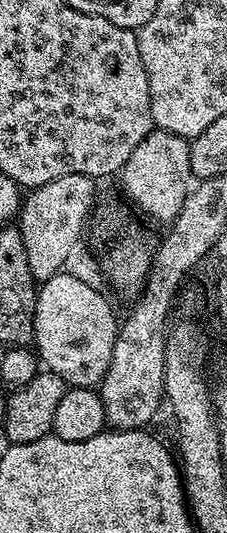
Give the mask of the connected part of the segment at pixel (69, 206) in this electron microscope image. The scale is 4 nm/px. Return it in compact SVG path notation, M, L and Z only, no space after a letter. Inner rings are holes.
M72 174L56 178L52 182L44 182L44 186L31 188L25 193L16 226L24 238L24 246L28 250L28 266L35 281L52 278L69 265L66 263L69 262L70 255L82 236L86 220L88 224L95 207L94 184L95 177Z

